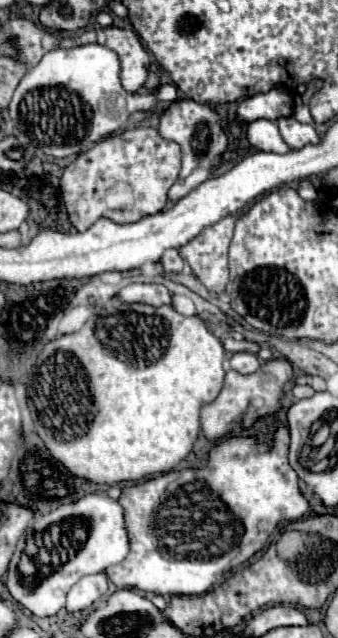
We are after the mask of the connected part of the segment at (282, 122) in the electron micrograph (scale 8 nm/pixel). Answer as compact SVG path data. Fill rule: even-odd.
M291 116L289 118L279 118L277 126L279 126L279 132L281 132L283 140L293 150L299 150L299 148L303 148L307 144L317 144L321 140L313 126L301 124L299 120L295 120Z

